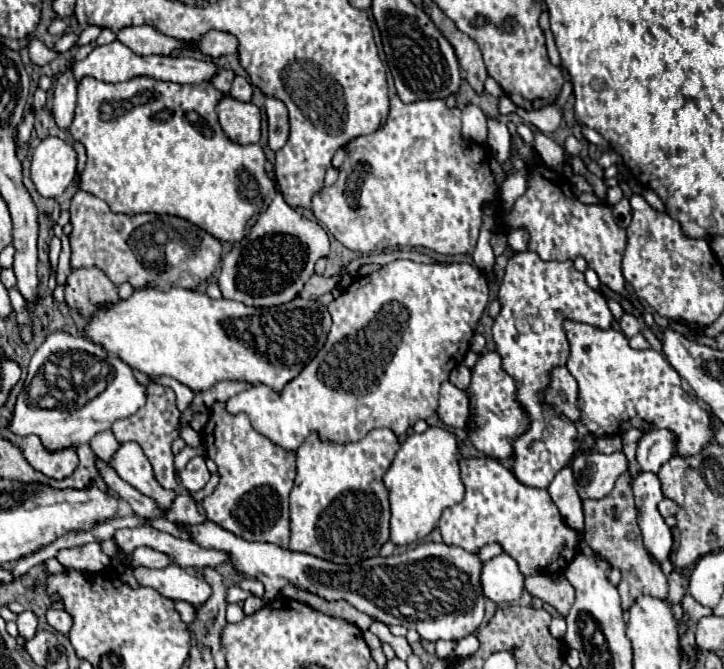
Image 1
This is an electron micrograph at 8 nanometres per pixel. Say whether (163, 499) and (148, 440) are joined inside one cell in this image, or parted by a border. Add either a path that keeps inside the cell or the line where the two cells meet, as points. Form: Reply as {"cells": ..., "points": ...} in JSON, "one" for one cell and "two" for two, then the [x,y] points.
{"cells":"two","points":[[119,443],[125,443],[126,441],[138,443],[142,447],[144,455],[152,464],[156,481],[165,490],[177,492]]}

